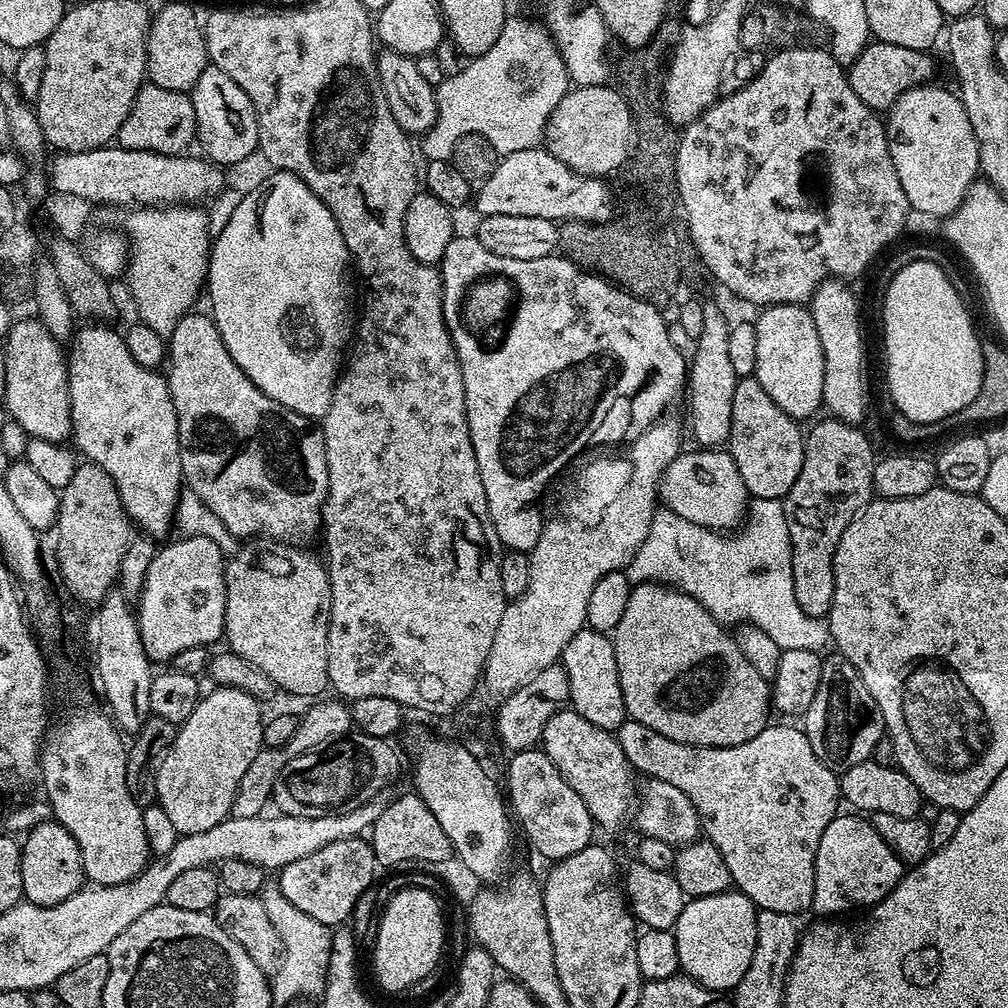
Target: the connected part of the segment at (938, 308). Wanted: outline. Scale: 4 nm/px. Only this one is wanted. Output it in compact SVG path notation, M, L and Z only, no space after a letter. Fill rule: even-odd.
M914 261L902 266L894 275L894 280L890 282L889 288L882 293L882 299L884 299L884 360L888 363L888 392L892 395L893 402L896 403L895 411L906 417L907 420L933 424L942 418L958 414L963 408L970 406L970 402L974 402L974 398L982 386L982 378L984 377L984 355L980 349L982 340L981 337L976 337L972 316L968 313L968 308L964 305L960 294L962 294L961 289L952 285L949 278L946 278L946 274L932 261Z

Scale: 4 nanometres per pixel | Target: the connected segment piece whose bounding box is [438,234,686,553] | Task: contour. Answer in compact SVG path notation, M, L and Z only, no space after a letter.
M460 234L453 235L450 246L446 246L446 254L440 260L438 265L440 269L440 277L442 278L442 298L444 299L444 317L446 318L446 326L450 338L456 347L458 354L458 362L462 366L462 386L466 390L466 418L468 419L468 429L470 430L470 442L474 442L474 458L478 458L478 474L482 474L482 490L486 490L486 502L490 510L490 518L494 522L494 530L498 530L498 538L501 545L509 552L531 552L534 546L538 546L538 538L542 534L544 525L546 523L545 517L540 517L540 508L536 504L532 504L536 499L541 499L545 495L544 491L540 489L541 484L544 484L548 476L552 472L556 472L560 468L560 464L564 460L569 460L573 452L578 452L584 445L591 441L607 440L615 445L619 445L622 440L631 442L639 438L643 432L657 420L665 415L664 412L668 408L668 403L675 398L676 395L683 393L686 388L686 356L679 352L677 345L670 338L668 333L668 326L664 319L663 311L655 304L647 304L646 301L640 300L637 296L632 296L625 292L623 288L616 287L610 280L604 279L603 276L597 276L593 273L583 271L572 260L563 254L553 254L551 256L543 256L542 258L502 258L502 254L490 254L490 250L486 250L486 246L482 246L482 242L477 240L475 235L468 234L468 236L460 236Z

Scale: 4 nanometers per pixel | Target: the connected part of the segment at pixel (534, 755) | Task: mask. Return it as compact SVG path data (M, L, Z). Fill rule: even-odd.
M529 750L515 753L509 760L512 761L508 764L506 800L514 813L519 831L520 828L524 831L524 836L532 843L533 850L538 855L545 856L548 862L555 862L570 858L570 854L578 854L578 850L589 847L593 843L592 831L594 831L590 810L586 810L586 802L582 802L578 790L574 790L574 786L570 786L566 778L562 778L558 766L550 762L548 755L542 750Z

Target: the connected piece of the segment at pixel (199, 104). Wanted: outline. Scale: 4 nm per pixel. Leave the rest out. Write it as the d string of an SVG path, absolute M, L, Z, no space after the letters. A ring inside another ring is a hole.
M209 66L202 70L202 78L194 82L192 105L196 119L196 140L199 151L217 166L240 164L251 152L257 151L260 143L256 111L242 86L230 78L230 74L222 74L222 70Z

